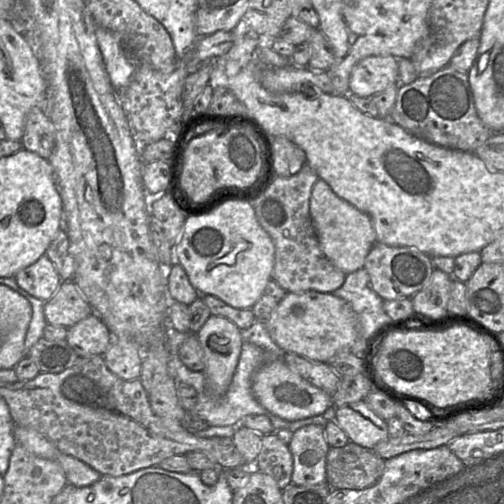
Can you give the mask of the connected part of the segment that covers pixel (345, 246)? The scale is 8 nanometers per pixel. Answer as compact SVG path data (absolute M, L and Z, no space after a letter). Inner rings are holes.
M322 179L312 188L309 211L320 248L327 259L346 275L364 268L365 259L377 242L370 217L338 197Z

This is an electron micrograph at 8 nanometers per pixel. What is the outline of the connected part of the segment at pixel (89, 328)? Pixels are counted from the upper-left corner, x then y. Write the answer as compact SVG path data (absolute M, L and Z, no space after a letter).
M93 314L69 327L65 339L78 357L103 355L113 340L107 325Z

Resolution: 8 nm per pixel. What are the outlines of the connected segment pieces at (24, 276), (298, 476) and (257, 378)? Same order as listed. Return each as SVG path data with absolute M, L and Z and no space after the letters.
M46 255L18 271L14 278L20 288L43 302L47 302L63 282L54 264Z
M316 424L304 426L293 432L288 444L293 457L291 483L313 486L326 482L326 456L328 445L324 427Z
M282 358L260 366L252 377L252 393L271 414L286 421L296 421L323 414L333 406L332 397L291 369Z

